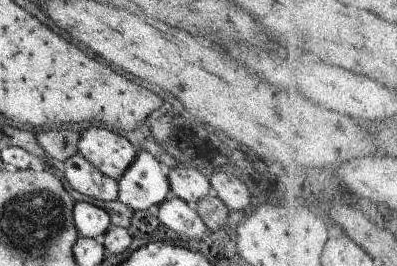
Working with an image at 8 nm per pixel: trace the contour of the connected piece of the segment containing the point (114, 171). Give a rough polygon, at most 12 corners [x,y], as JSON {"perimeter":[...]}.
{"perimeter":[[91,126],[77,152],[117,181],[137,153],[132,143]]}

